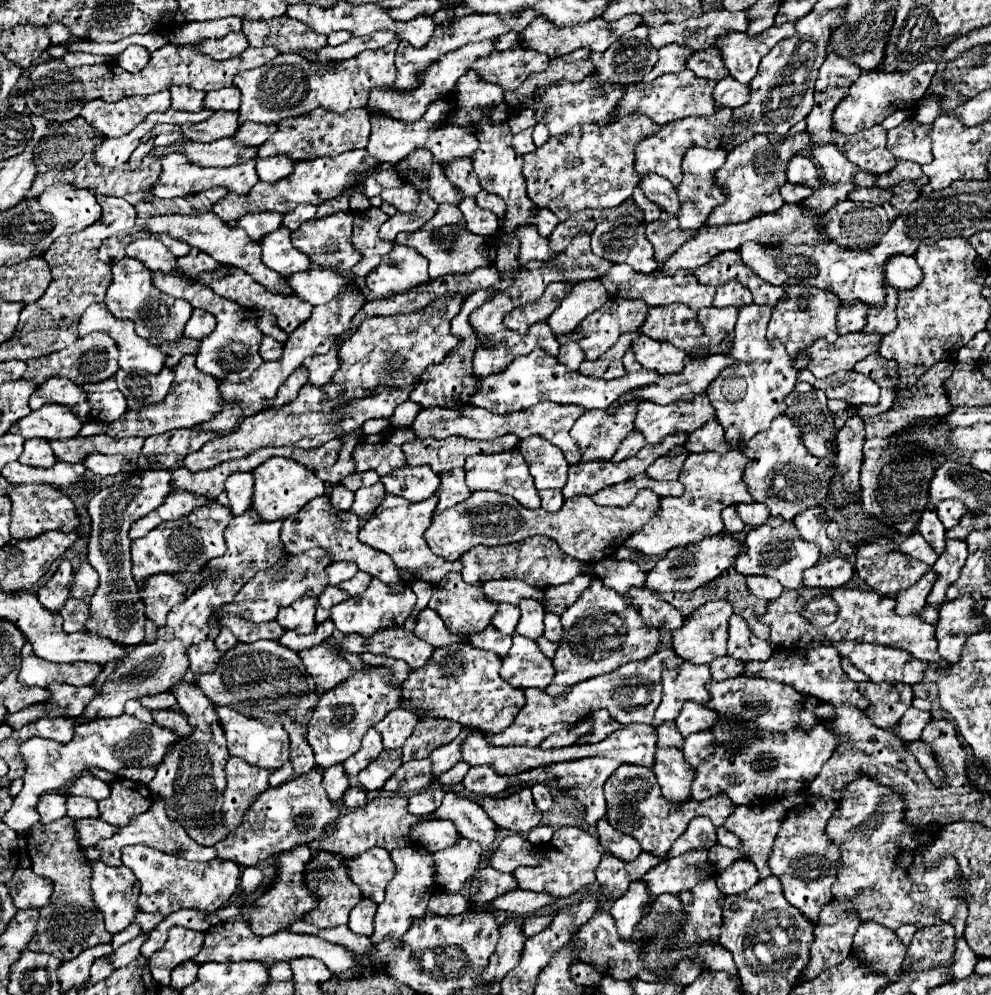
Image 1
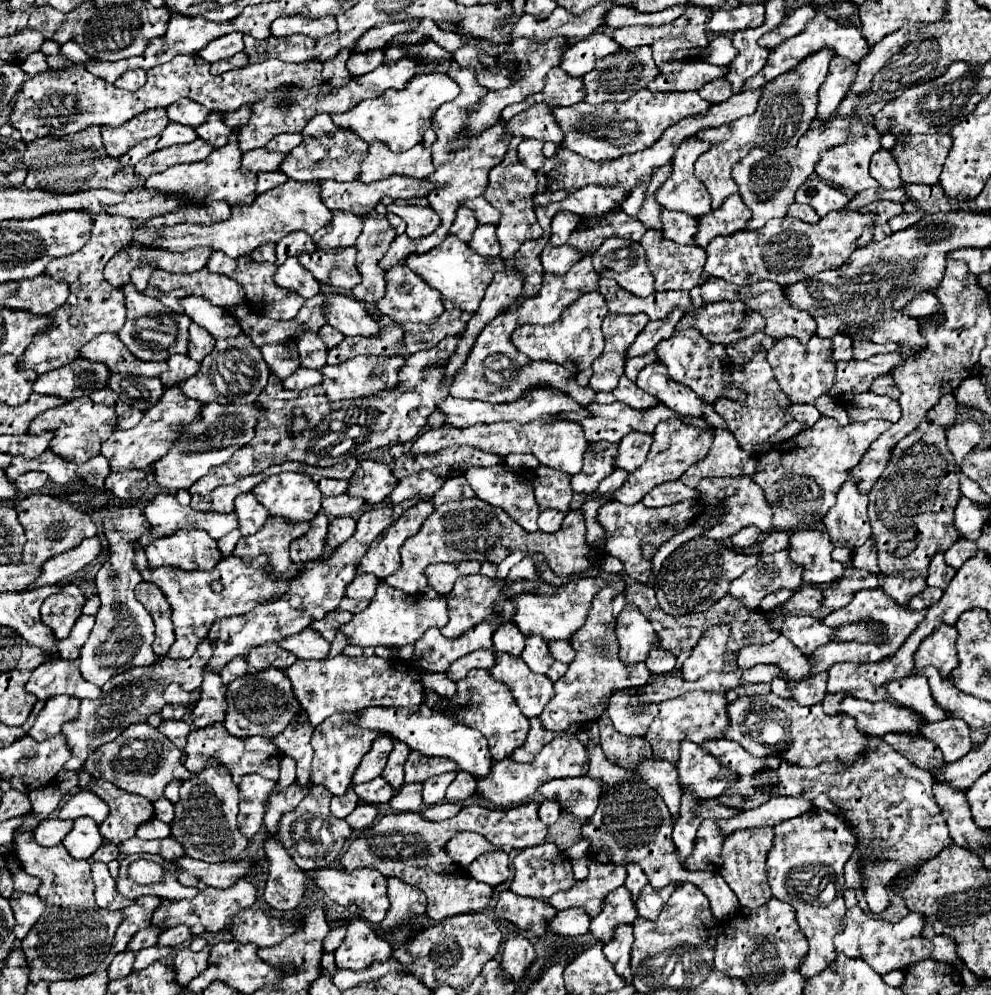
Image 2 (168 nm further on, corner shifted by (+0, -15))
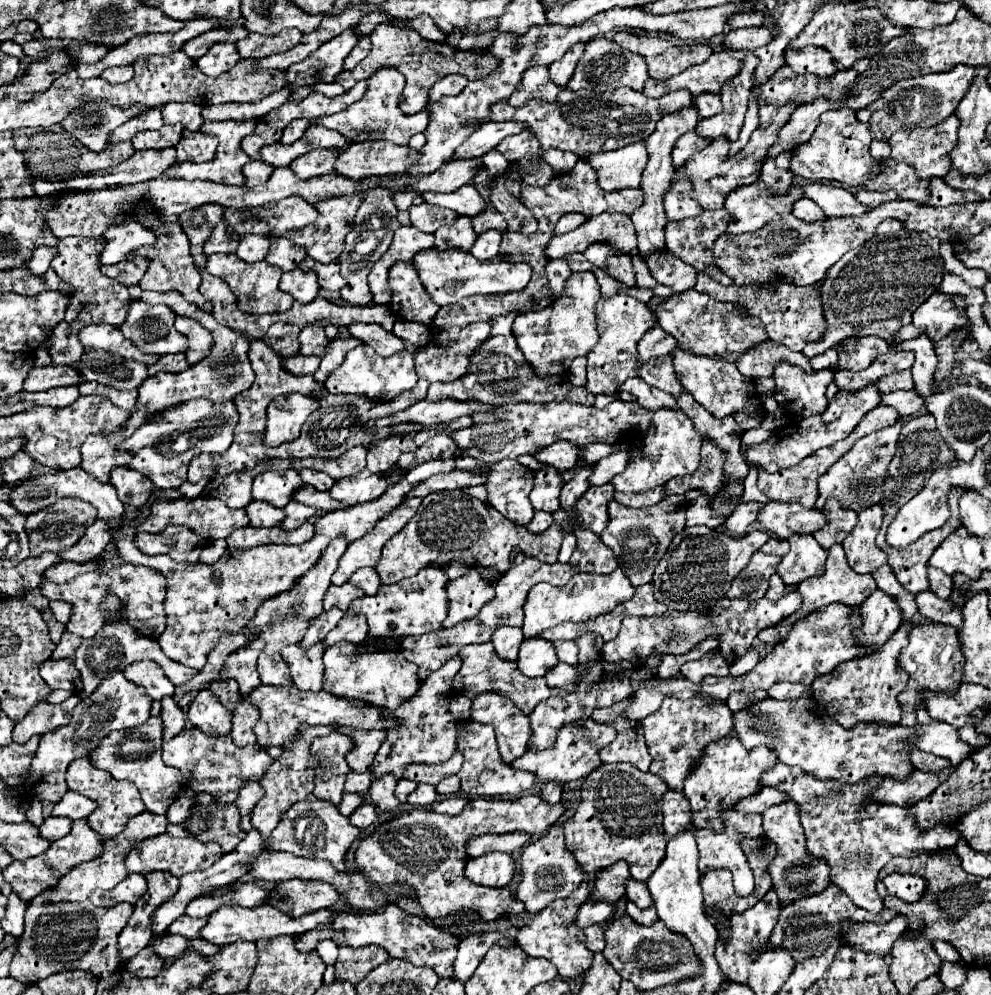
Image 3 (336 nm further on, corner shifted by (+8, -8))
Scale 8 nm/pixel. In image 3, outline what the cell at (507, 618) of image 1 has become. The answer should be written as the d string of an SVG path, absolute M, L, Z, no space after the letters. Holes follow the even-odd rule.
M497 628L497 632L493 632L491 636L491 644L497 656L503 660L511 660L511 662L517 660L521 642L523 642L521 628Z

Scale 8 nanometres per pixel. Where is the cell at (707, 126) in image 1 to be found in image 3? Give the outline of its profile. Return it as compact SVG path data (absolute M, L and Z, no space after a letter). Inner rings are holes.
M671 184L665 194L665 212L669 220L685 220L691 216L699 216L703 208L691 198L689 184Z

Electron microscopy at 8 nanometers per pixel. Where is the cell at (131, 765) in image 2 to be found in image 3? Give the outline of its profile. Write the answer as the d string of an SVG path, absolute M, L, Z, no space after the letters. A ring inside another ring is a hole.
M149 718L143 726L111 732L93 752L93 764L107 770L115 780L131 780L137 784L145 808L153 814L165 814L175 802L175 794L185 785L185 778L177 768L167 768L161 760L161 718Z

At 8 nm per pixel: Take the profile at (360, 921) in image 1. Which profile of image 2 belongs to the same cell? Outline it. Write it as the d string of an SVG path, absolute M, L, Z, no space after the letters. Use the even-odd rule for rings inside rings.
M355 919L349 925L347 937L341 947L335 951L337 967L359 969L367 967L373 961L385 961L391 955L389 943L379 937L365 919Z

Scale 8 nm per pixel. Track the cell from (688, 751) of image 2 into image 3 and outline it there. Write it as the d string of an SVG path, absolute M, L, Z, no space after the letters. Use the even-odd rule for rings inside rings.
M727 736L727 740L721 740L719 744L709 744L709 748L705 748L705 756L701 756L701 764L697 764L689 774L689 780L685 780L685 798L691 804L693 824L697 828L723 832L725 824L719 814L725 812L725 808L733 808L739 800L757 794L763 788L761 776L775 764L777 754L773 750L765 746L745 750L741 740L735 736Z

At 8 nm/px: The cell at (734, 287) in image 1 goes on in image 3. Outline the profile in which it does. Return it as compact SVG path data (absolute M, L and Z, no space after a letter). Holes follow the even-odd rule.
M695 288L671 294L655 308L655 316L659 318L663 330L677 338L681 348L699 356L721 356L729 362L737 362L739 356L731 354L743 354L769 340L763 322L755 316L749 316L745 308L741 308L739 304L713 300L707 294L697 292Z

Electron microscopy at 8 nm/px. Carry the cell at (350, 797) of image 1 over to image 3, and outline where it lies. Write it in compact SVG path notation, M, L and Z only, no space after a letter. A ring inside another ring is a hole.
M361 804L361 808L357 808L357 812L353 812L353 816L349 816L351 824L355 824L357 828L367 828L371 826L375 820L377 820L377 812L375 812L375 806L371 804Z

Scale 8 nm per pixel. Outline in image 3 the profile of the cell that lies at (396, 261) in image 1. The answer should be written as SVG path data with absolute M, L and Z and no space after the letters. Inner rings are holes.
M397 262L391 272L389 272L389 286L393 290L393 300L389 304L389 308L393 308L393 314L401 320L413 320L413 322L421 322L425 326L429 326L439 310L437 304L433 304L431 296L425 292L425 286L419 280L417 270L413 268L411 262Z

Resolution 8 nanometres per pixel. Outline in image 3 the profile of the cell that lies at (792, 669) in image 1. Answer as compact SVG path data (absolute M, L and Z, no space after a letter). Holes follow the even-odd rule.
M921 708L921 712L917 714L917 720L921 724L921 728L913 728L921 736L921 740L917 740L917 748L931 752L935 756L949 758L953 766L961 764L961 760L969 758L975 752L973 746L961 740L957 728L953 728L951 724L933 720L925 708Z

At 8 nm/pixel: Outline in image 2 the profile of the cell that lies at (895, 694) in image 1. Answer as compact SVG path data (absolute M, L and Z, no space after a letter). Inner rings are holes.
M887 733L881 737L885 743L889 743L897 753L907 757L913 765L921 769L937 769L945 763L939 747L935 743L929 743L927 739L921 739L921 735L913 733Z

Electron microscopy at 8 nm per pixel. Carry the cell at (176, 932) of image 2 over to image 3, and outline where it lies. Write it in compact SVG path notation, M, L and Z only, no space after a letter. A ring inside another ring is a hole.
M179 916L167 930L169 934L181 934L185 938L197 938L201 928L207 924L209 918L189 918L189 916Z

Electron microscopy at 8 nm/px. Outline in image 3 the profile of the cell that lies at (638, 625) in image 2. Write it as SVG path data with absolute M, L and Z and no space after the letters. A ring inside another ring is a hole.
M789 590L781 600L771 602L767 598L761 598L757 602L749 600L729 600L723 598L719 600L711 610L707 612L681 612L667 608L661 616L649 616L649 618L637 618L637 616L625 616L621 622L621 630L617 638L609 640L601 648L601 656L607 662L635 662L645 660L653 654L687 654L691 652L699 642L707 638L717 638L719 640L719 652L727 660L727 664L735 664L747 648L751 648L757 632L767 626L775 626L777 622L785 620L793 612L801 608L801 596L797 596L797 590Z

